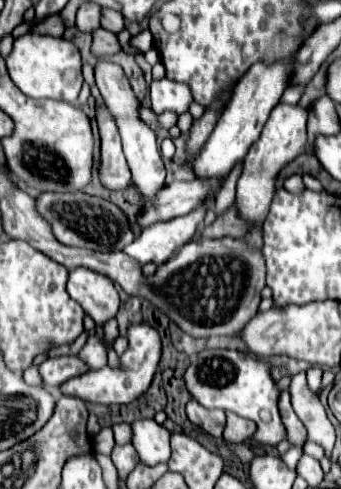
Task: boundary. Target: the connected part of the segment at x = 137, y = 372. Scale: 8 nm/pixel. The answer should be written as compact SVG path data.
M131 324L127 340L129 340L129 348L121 356L121 366L123 366L121 370L113 370L109 366L101 370L89 370L87 374L81 374L61 384L61 394L69 394L81 400L91 400L101 404L129 404L137 396L141 396L149 388L153 374L157 370L161 358L161 338L155 332L155 328L151 328L149 324Z

